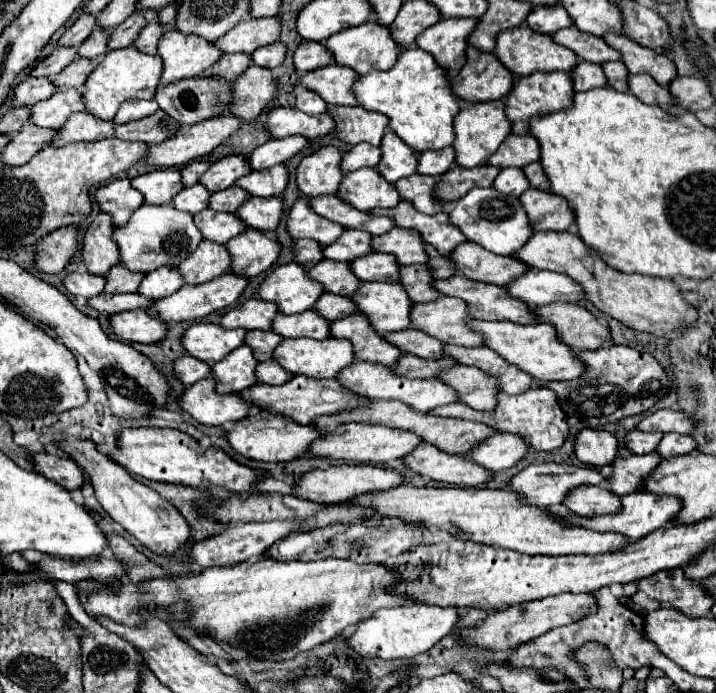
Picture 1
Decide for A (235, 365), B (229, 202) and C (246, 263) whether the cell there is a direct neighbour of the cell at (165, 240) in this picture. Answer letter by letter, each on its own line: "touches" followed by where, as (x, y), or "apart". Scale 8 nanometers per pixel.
A: apart
B: apart
C: apart

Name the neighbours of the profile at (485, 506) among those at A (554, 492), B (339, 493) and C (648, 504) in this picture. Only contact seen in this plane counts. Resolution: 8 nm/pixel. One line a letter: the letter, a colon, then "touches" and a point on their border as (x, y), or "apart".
A: touches (524, 501)
B: touches (372, 492)
C: touches (586, 528)

